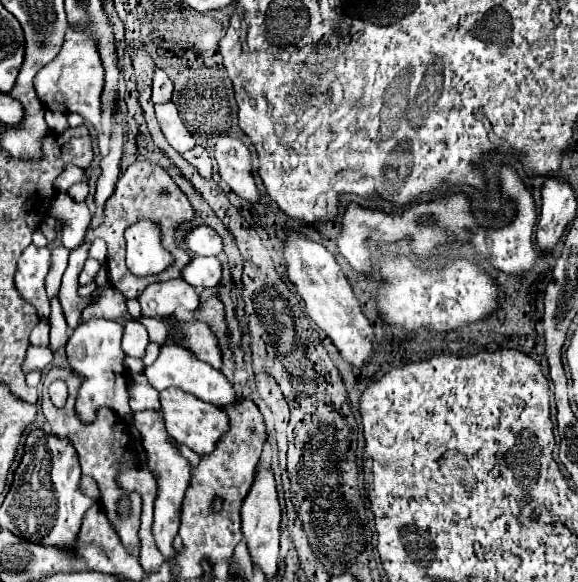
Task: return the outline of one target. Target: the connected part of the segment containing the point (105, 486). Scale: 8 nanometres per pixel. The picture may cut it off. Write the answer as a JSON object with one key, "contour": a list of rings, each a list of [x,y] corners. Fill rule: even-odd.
{"contour":[[[53,366],[42,380],[43,392],[41,398],[41,410],[49,422],[53,434],[59,434],[63,438],[69,438],[79,454],[79,464],[81,464],[81,470],[83,474],[91,476],[95,482],[99,482],[99,490],[101,490],[101,506],[111,522],[111,526],[115,528],[115,532],[119,534],[125,550],[131,554],[131,556],[137,556],[137,530],[139,530],[139,516],[141,516],[141,506],[143,506],[143,500],[141,500],[141,494],[137,492],[131,492],[131,516],[125,518],[125,520],[119,520],[117,518],[117,498],[123,496],[123,488],[117,484],[117,478],[121,472],[127,472],[129,466],[133,466],[135,462],[135,454],[131,452],[129,446],[131,444],[131,436],[129,436],[129,426],[125,420],[121,420],[113,410],[109,408],[99,408],[97,412],[97,420],[89,426],[81,424],[77,418],[75,418],[75,412],[73,412],[73,402],[75,402],[75,388],[77,384],[81,384],[81,378],[71,372],[71,370],[65,370],[65,368],[57,368]],[[53,380],[63,380],[67,384],[67,390],[69,390],[69,396],[65,400],[65,406],[63,408],[57,408],[51,398],[49,398],[49,392],[47,392],[47,386],[53,382]]]}

